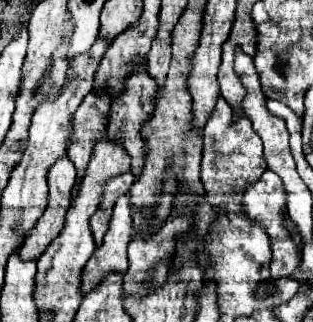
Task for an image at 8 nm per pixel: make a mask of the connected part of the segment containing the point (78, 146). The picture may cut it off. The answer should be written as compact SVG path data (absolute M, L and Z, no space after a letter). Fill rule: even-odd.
M94 93L86 95L74 113L74 135L68 147L68 159L76 167L76 179L82 179L82 171L86 171L90 151L94 151L94 139L108 127L108 113L110 97L96 97Z

